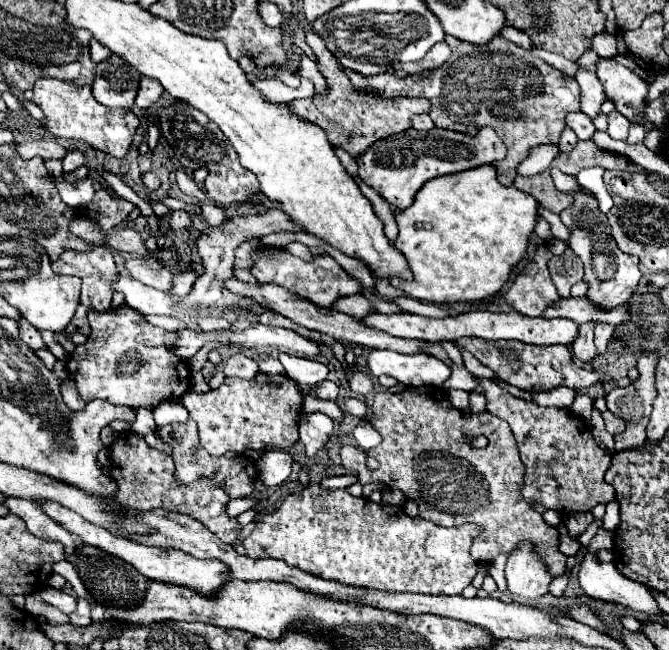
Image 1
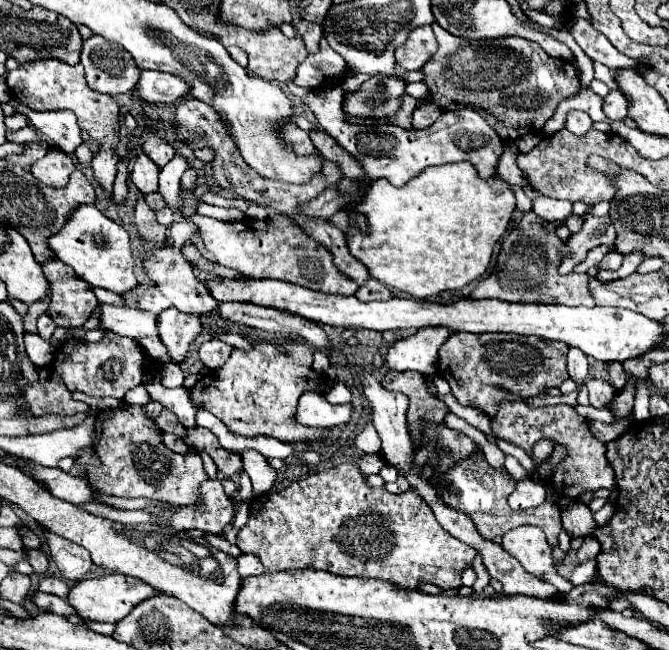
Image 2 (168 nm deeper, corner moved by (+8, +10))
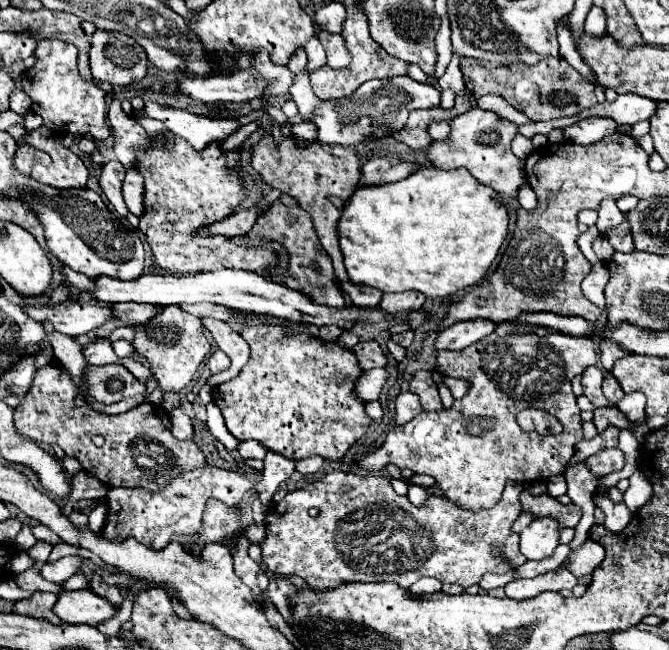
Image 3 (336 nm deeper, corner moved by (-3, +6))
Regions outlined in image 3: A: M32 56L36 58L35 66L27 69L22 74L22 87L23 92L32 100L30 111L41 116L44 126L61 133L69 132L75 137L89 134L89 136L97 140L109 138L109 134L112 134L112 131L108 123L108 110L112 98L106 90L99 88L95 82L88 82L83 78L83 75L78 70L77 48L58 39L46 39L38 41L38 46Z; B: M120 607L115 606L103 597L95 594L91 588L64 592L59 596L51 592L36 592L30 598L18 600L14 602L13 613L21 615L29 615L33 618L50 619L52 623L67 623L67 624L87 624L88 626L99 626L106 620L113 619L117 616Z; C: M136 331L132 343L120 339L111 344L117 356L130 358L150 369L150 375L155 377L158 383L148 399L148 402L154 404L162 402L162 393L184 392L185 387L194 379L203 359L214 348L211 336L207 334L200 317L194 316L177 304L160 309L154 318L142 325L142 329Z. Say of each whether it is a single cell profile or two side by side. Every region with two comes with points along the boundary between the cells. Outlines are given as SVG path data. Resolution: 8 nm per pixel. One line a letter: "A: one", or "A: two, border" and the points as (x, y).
A: one
B: two, border (58, 596), (53, 610), (62, 622)
C: two, border (132, 343), (133, 348), (147, 360), (150, 368)

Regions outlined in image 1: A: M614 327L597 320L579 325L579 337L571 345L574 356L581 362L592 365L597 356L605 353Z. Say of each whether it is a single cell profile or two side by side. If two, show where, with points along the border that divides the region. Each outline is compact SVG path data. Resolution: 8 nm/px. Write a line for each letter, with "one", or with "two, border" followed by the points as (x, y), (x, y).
A: two, border (598, 321), (593, 330), (593, 342), (597, 355)

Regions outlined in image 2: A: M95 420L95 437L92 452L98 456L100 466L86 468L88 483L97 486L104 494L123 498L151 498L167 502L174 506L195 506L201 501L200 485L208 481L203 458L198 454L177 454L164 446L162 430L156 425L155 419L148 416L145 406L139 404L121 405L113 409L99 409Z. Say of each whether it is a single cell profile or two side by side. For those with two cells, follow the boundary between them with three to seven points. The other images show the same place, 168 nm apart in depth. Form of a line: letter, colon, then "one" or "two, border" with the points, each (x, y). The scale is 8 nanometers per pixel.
A: one

